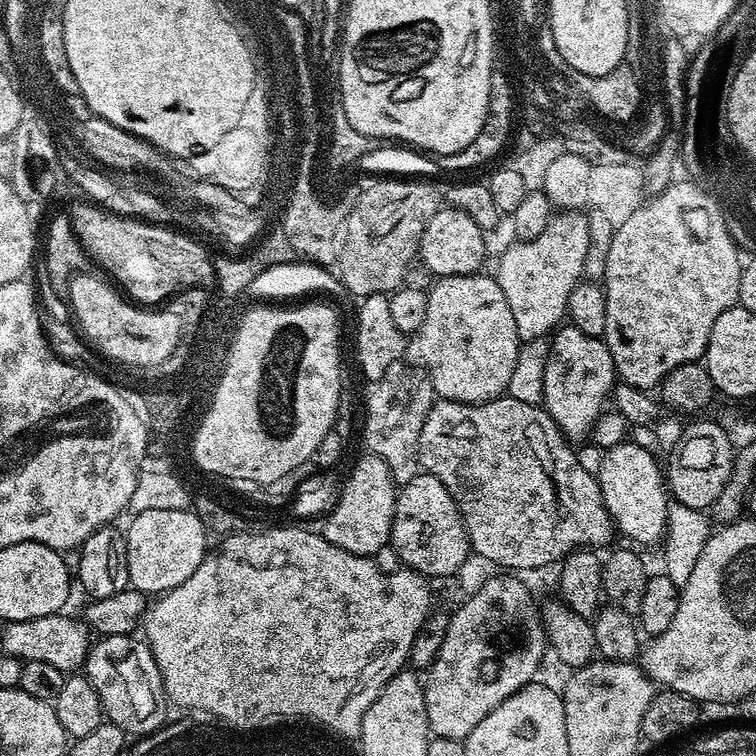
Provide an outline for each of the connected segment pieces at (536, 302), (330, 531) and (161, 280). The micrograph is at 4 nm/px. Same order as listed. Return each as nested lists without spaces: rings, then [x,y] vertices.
[[[563,211],[553,215],[538,238],[515,241],[503,252],[494,275],[510,305],[521,341],[547,337],[567,315],[569,295],[584,276],[588,238],[585,215]]]
[[[364,454],[343,481],[332,511],[323,517],[322,534],[326,542],[336,541],[346,547],[350,554],[369,558],[375,557],[375,552],[387,549],[392,539],[397,488],[386,462],[377,456]]]
[[[80,198],[77,204],[66,208],[66,214],[78,242],[84,248],[85,257],[91,263],[93,260],[101,268],[101,273],[109,272],[104,274],[141,305],[159,305],[156,304],[159,300],[167,301],[188,288],[209,289],[215,280],[213,257],[208,257],[207,250],[198,241],[180,232],[159,228],[155,222],[129,219],[108,212],[99,203],[93,203],[87,198]]]

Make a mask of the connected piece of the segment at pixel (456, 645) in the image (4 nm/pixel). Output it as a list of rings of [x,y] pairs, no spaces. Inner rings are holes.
[[[497,574],[485,582],[477,593],[467,597],[464,605],[451,613],[446,636],[438,650],[437,658],[427,669],[424,680],[426,698],[426,718],[428,726],[437,729],[437,736],[464,740],[506,698],[537,679],[536,671],[544,660],[546,637],[541,609],[532,601],[532,592],[519,580],[516,574]]]

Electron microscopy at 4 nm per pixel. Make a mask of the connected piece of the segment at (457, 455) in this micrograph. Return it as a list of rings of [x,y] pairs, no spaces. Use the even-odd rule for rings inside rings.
[[[505,394],[498,397],[497,400],[487,400],[484,404],[463,404],[453,400],[437,399],[422,422],[422,430],[418,438],[418,458],[421,469],[427,475],[438,478],[438,482],[442,482],[442,486],[446,486],[446,490],[450,490],[450,494],[455,496],[460,516],[464,519],[464,529],[468,531],[471,551],[490,558],[490,561],[496,564],[497,569],[520,570],[516,568],[544,568],[547,564],[552,563],[555,565],[557,562],[563,561],[565,556],[571,556],[581,546],[596,550],[599,544],[606,543],[611,536],[614,536],[612,515],[604,505],[600,483],[597,482],[591,471],[588,473],[580,465],[580,460],[571,447],[575,448],[541,405],[520,402]]]

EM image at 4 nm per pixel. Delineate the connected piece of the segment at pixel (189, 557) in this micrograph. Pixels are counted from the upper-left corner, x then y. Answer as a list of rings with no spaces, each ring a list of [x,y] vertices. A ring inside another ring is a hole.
[[[152,509],[135,513],[125,529],[127,576],[133,591],[157,596],[190,578],[208,553],[208,535],[200,518],[190,511]]]

